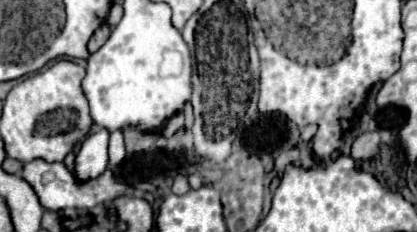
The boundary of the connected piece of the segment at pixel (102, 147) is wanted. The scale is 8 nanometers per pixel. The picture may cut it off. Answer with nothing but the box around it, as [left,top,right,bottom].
[74,128,110,182]

